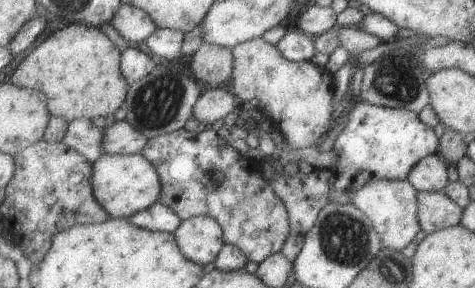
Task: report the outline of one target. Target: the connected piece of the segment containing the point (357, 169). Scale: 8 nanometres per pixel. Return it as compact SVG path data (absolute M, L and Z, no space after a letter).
M353 99L341 112L340 119L346 125L334 141L333 151L338 157L336 168L329 171L335 174L335 181L330 189L330 201L336 204L351 204L354 194L359 187L365 186L371 179L407 180L411 171L418 165L421 159L435 154L437 149L437 135L431 127L427 127L419 121L419 114L399 108L378 106L363 99Z

